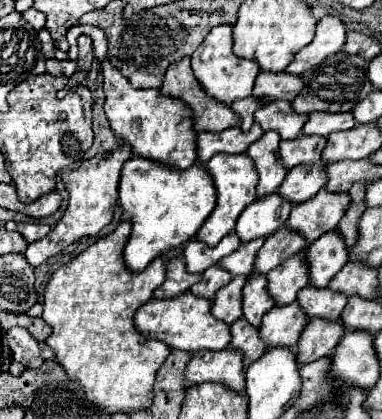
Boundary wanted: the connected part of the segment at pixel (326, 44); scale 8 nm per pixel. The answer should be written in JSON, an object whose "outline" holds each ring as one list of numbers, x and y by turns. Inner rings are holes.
{"outline":[[325,16,317,22,317,34,311,44,297,52,295,60,289,64,289,74,303,74,305,70,321,64,327,56,337,54,345,44,345,22,337,16]]}

